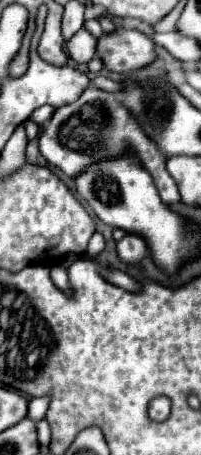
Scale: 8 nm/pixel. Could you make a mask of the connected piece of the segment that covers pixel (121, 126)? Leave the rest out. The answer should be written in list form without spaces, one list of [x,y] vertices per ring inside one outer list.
[[[87,87],[83,95],[65,107],[59,107],[53,117],[43,123],[43,131],[39,137],[41,155],[55,167],[59,167],[65,175],[77,177],[93,163],[119,159],[127,153],[135,155],[141,165],[151,173],[155,187],[165,203],[177,203],[181,199],[177,191],[177,183],[165,169],[165,155],[159,151],[155,141],[151,141],[141,129],[139,121],[131,115],[131,111],[117,99],[115,93],[101,91],[97,87]]]

